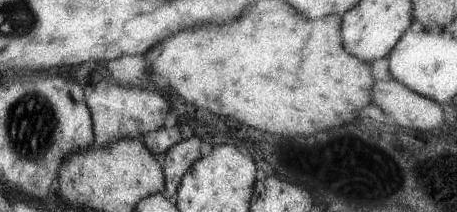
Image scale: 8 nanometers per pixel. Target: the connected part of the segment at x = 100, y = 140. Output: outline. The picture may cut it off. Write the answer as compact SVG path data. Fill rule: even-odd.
M112 80L109 83L100 81L94 88L94 91L89 94L86 100L86 105L91 115L93 141L98 147L111 146L115 141L124 137L141 139L145 133L160 128L164 123L169 107L168 102L160 95L160 89L139 89L135 84L132 87L120 86Z

